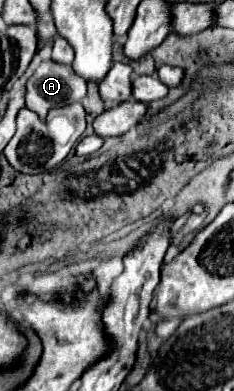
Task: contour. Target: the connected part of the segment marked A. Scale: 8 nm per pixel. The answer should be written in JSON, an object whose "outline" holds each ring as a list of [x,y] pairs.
{"outline":[[[42,61],[26,79],[26,107],[40,117],[44,117],[54,107],[64,107],[76,101],[82,101],[86,97],[86,79],[74,73],[72,65],[62,65],[56,61]]]}

